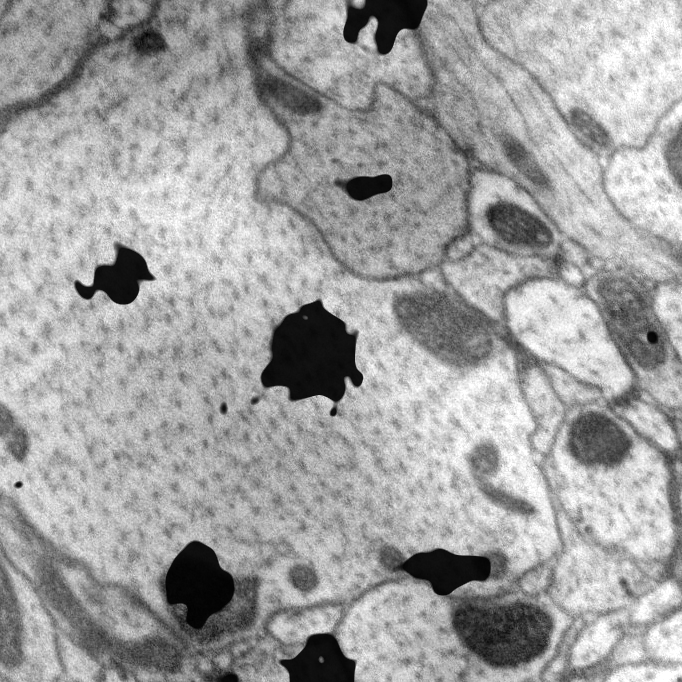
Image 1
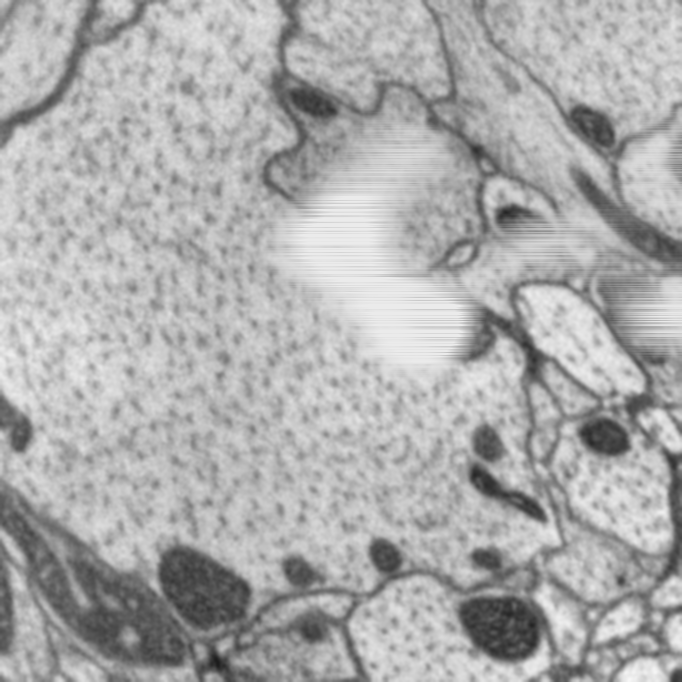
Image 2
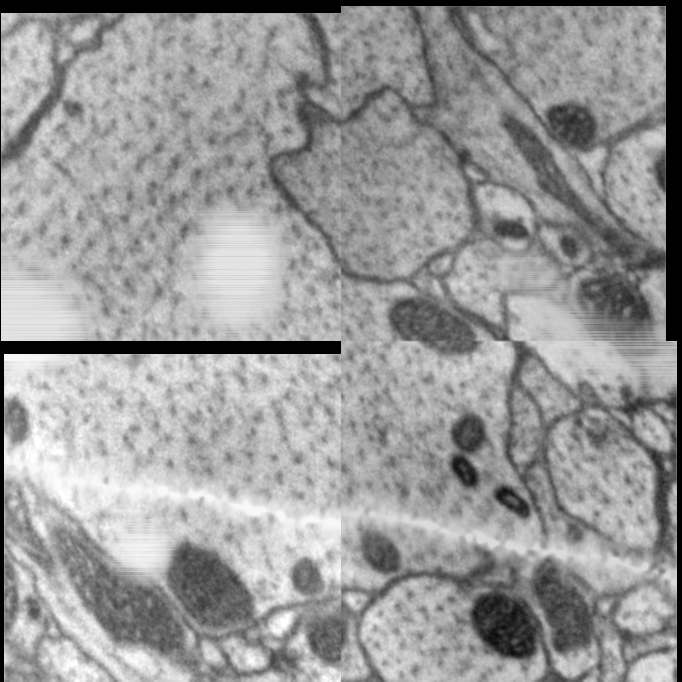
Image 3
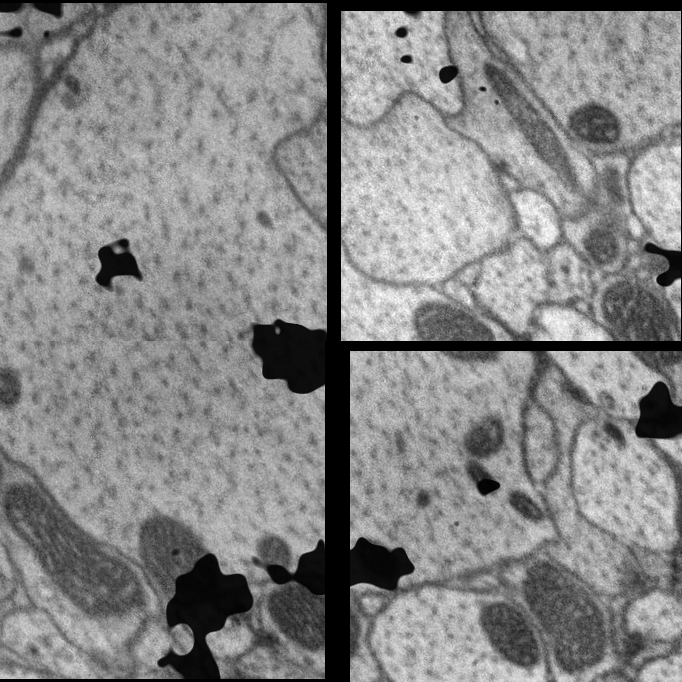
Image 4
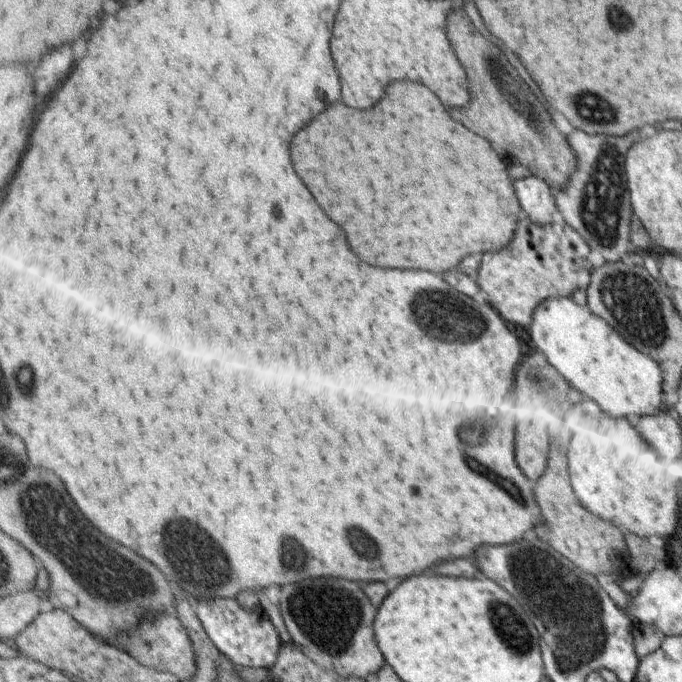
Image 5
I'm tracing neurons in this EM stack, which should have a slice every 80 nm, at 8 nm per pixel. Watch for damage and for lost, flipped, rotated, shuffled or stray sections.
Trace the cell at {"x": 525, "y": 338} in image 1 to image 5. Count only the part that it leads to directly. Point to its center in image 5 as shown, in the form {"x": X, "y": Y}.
{"x": 590, "y": 354}

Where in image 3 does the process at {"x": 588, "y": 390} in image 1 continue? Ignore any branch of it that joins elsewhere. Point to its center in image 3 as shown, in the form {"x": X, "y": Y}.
{"x": 556, "y": 401}

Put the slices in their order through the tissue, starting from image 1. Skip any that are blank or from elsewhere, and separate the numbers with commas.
1, 2, 3, 4, 5

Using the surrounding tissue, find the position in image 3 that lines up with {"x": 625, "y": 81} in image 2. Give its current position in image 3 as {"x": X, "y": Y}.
{"x": 601, "y": 85}

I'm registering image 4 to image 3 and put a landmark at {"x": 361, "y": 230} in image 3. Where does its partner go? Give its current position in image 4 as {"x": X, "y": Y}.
{"x": 383, "y": 236}

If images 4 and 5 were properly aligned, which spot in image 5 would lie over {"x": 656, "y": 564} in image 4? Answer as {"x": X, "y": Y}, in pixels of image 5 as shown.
{"x": 653, "y": 557}

